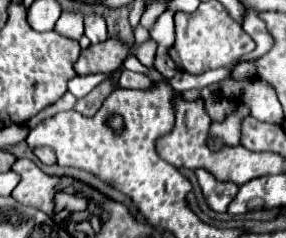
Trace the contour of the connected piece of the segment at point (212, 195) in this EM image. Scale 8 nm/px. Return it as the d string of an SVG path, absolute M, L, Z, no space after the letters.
M197 169L195 175L199 179L199 185L203 189L203 195L205 195L209 207L213 211L219 211L219 213L227 211L227 205L231 203L231 199L239 191L239 185L233 185L233 181L219 181L207 169Z

